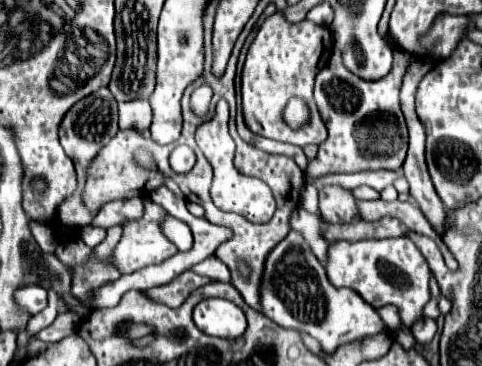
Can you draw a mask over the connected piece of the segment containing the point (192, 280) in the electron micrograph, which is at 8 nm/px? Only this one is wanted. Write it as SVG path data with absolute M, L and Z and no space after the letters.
M187 270L187 272L179 274L179 276L175 276L169 284L159 286L159 288L151 288L145 294L149 298L153 298L155 302L161 302L161 304L165 304L169 308L179 308L185 302L185 298L191 296L193 290L197 290L199 286L205 286L209 282L213 282L213 280Z

